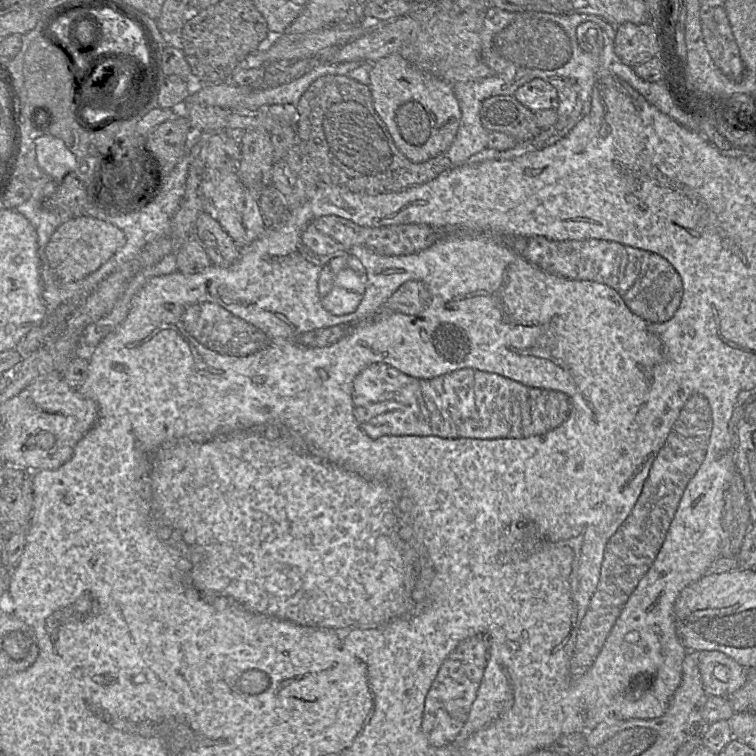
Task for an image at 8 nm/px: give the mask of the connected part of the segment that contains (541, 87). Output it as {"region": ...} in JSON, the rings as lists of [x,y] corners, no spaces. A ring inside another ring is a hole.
{"region":[[[538,78],[519,87],[513,96],[533,112],[556,109],[559,102],[556,89],[550,83]]]}

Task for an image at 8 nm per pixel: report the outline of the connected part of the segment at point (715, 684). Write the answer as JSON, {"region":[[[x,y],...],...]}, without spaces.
{"region":[[[720,651],[699,652],[698,666],[707,696],[728,697],[746,682],[747,669]]]}

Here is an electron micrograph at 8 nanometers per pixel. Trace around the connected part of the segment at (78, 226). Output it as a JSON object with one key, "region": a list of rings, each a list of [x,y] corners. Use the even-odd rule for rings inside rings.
{"region":[[[79,216],[61,224],[46,245],[50,267],[61,281],[78,281],[98,270],[126,243],[123,230],[93,216]]]}

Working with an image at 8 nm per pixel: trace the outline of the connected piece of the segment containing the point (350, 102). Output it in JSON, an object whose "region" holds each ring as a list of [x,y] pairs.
{"region":[[[349,76],[319,77],[295,106],[298,143],[314,163],[321,183],[345,187],[354,193],[377,195],[430,182],[454,168],[445,154],[422,163],[410,161],[396,147],[375,111],[369,87]]]}

